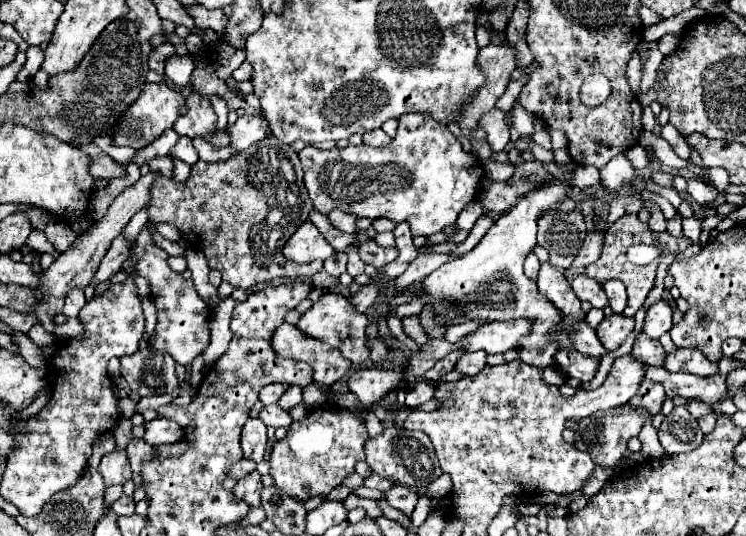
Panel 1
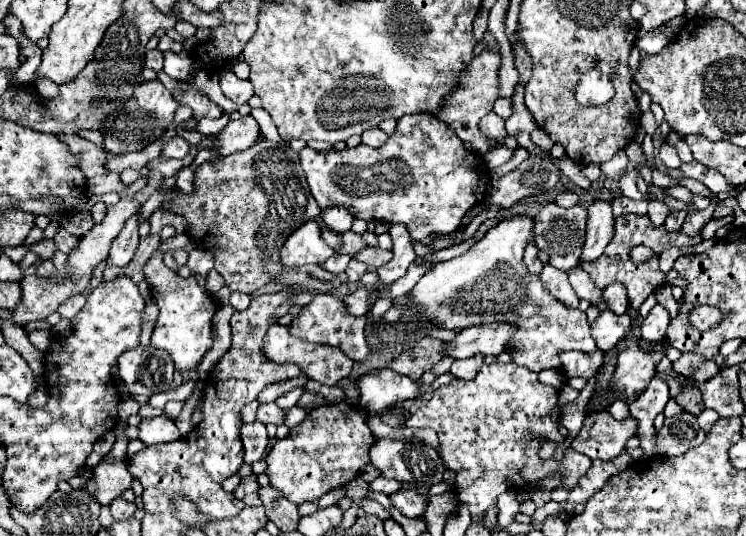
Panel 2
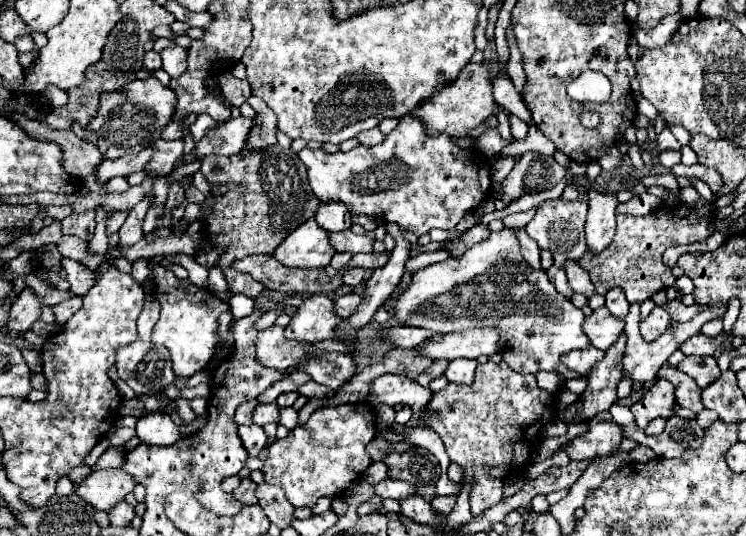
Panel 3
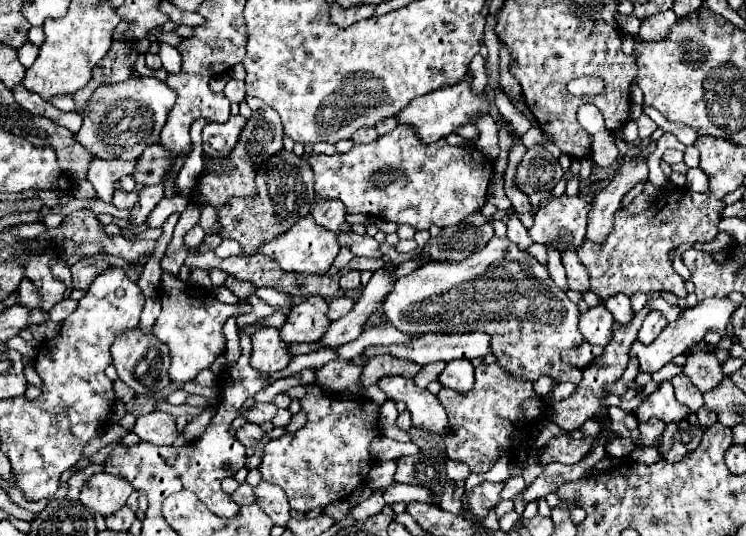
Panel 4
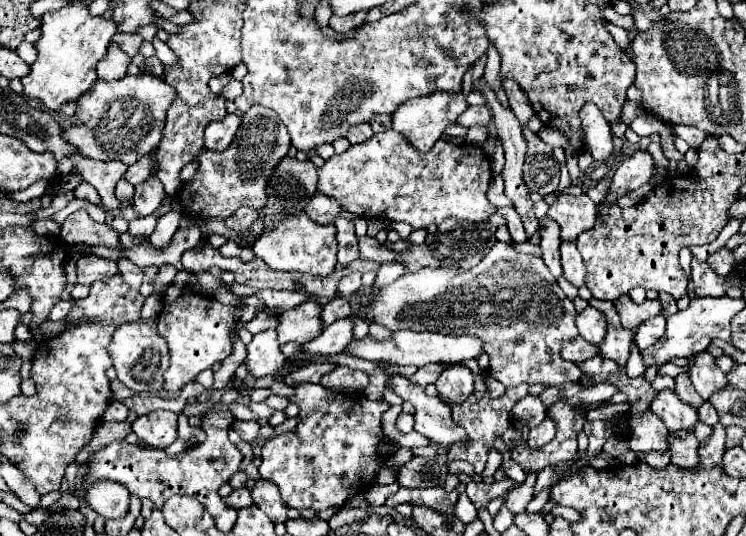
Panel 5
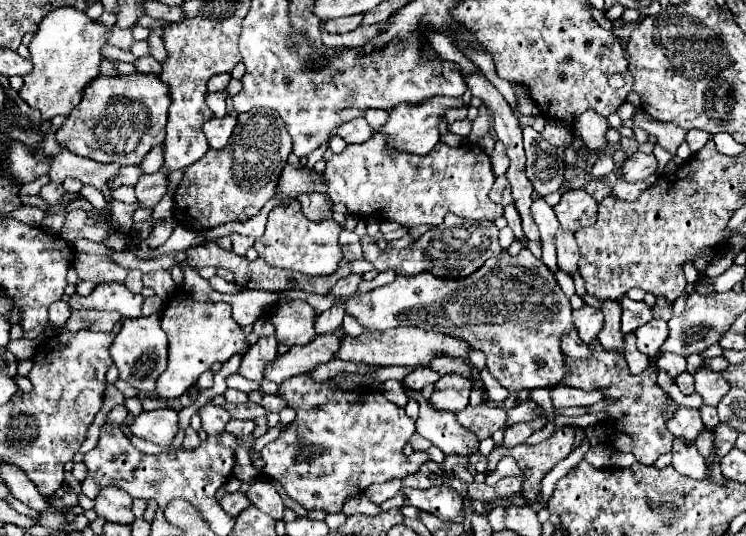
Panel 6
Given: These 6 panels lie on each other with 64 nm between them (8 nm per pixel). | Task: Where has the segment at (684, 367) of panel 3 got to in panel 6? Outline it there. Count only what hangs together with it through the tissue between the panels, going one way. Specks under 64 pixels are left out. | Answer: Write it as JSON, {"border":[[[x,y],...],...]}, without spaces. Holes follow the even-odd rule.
{"border":[[[702,366],[696,372],[694,380],[696,380],[696,392],[704,398],[706,406],[716,406],[722,400],[722,396],[726,396],[730,390],[730,384],[724,380],[724,376],[720,372],[712,372],[706,366]]]}

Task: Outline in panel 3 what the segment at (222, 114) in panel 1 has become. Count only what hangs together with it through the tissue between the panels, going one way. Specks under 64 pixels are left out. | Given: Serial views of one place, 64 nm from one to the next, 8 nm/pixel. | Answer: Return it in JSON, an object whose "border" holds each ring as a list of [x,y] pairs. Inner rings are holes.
{"border":[[[206,114],[199,115],[194,123],[189,127],[194,142],[197,143],[210,128],[214,128],[219,124]]]}

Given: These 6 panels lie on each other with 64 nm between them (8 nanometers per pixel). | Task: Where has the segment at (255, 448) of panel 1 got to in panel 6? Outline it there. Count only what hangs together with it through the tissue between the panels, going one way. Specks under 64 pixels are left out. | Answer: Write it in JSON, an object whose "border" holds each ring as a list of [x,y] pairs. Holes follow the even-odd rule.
{"border":[[[230,420],[230,422],[226,424],[226,432],[234,434],[236,438],[250,436],[254,428],[256,428],[256,424],[254,424],[252,420]]]}

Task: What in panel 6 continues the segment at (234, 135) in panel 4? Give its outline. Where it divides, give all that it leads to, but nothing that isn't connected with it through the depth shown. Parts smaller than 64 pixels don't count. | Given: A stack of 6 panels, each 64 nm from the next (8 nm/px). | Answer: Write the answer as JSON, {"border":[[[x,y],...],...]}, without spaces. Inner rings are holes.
{"border":[[[224,116],[224,118],[210,118],[204,122],[204,134],[208,138],[210,148],[224,148],[228,144],[228,138],[232,136],[232,130],[236,126],[234,116]]]}

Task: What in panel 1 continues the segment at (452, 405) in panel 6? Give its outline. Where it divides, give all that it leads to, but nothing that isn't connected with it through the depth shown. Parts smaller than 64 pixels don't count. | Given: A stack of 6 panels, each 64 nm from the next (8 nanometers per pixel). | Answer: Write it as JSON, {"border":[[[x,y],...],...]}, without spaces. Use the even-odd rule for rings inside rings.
{"border":[[[470,352],[460,356],[454,370],[460,372],[462,376],[476,376],[484,366],[486,366],[486,352]]]}

